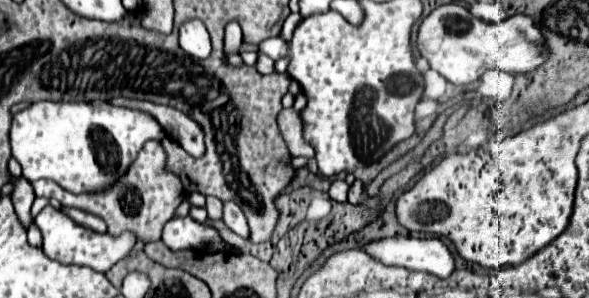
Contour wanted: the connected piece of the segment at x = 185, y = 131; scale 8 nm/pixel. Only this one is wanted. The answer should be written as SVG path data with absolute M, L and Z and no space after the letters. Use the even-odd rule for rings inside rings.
M114 99L114 105L120 107L128 107L128 109L138 109L138 111L146 111L150 113L164 129L164 133L176 141L176 137L192 137L192 135L204 135L202 129L198 127L196 121L192 121L188 115L184 115L182 111L176 111L172 107L166 105L156 105L150 101L136 101L136 99Z

